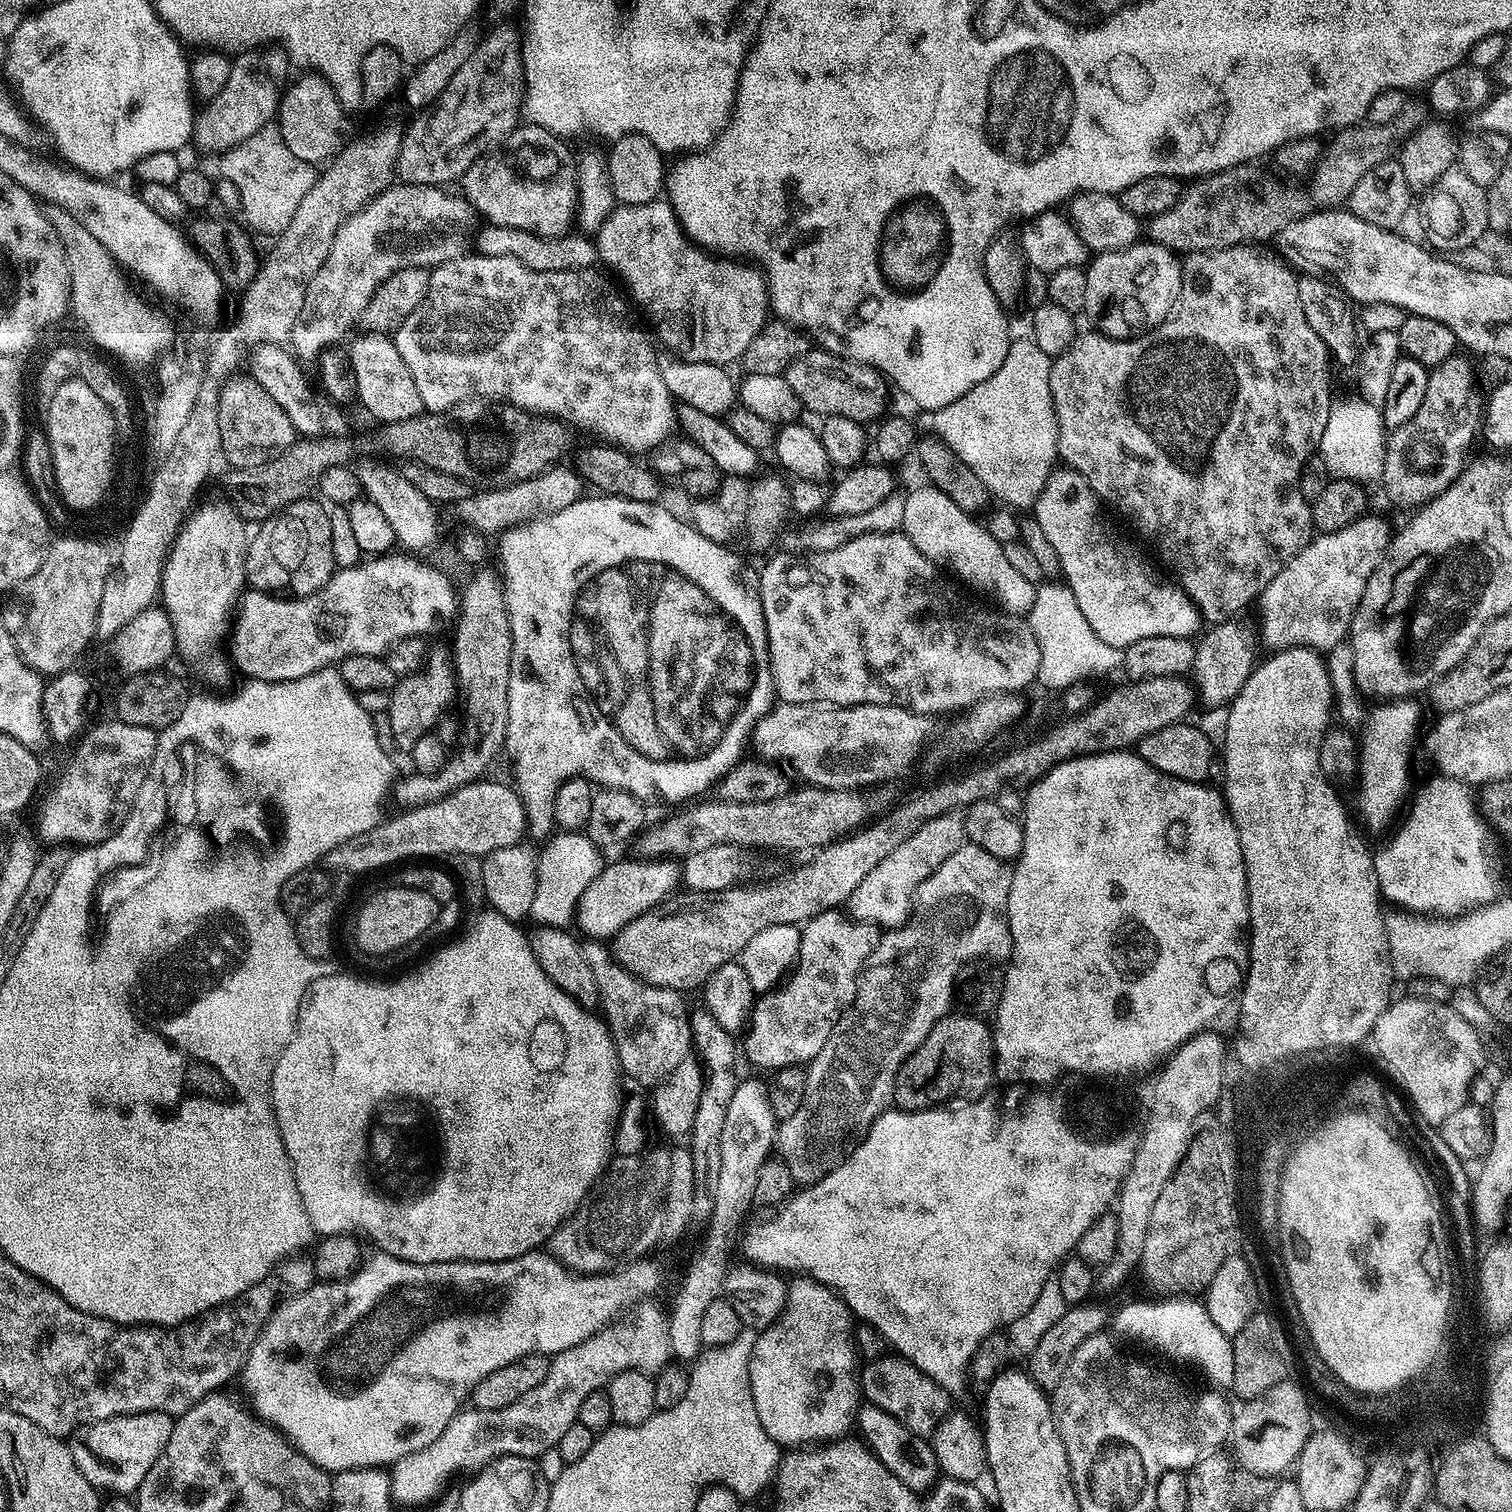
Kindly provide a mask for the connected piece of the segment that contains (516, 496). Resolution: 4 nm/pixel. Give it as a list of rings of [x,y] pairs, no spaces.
[[[553,466],[539,476],[523,480],[517,484],[492,486],[487,490],[473,491],[458,506],[460,516],[465,520],[467,527],[474,532],[483,534],[503,534],[510,528],[520,524],[528,524],[532,520],[541,520],[544,516],[558,514],[558,510],[566,510],[566,506],[574,506],[584,495],[586,484],[581,479],[577,469],[560,468]]]

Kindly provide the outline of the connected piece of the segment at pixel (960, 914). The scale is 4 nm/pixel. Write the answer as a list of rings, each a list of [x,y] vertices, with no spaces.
[[[964,843],[930,878],[918,886],[912,915],[905,924],[885,931],[860,970],[856,997],[851,1008],[834,1026],[826,1046],[807,1065],[806,1090],[796,1113],[779,1121],[774,1141],[775,1151],[785,1167],[792,1170],[797,1185],[818,1183],[843,1162],[849,1151],[864,1139],[865,1130],[883,1112],[889,1111],[898,1070],[922,1046],[926,1034],[954,1004],[954,989],[960,971],[973,962],[1004,962],[1012,955],[1012,935],[1008,925],[1008,899],[1012,868],[977,844]]]

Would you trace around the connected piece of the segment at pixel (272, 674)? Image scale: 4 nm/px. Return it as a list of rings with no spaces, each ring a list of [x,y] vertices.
[[[380,554],[375,558],[365,559],[363,562],[355,564],[353,568],[342,568],[333,571],[332,577],[326,582],[324,588],[319,588],[314,594],[306,596],[277,596],[256,589],[249,589],[243,593],[238,604],[236,617],[230,634],[230,644],[232,640],[232,656],[230,658],[233,665],[240,668],[241,672],[246,674],[245,677],[260,681],[296,681],[298,678],[308,677],[314,672],[320,672],[324,668],[333,667],[339,664],[345,658],[353,654],[370,654],[371,656],[385,655],[390,648],[398,641],[406,637],[425,635],[436,622],[438,616],[444,618],[448,615],[451,617],[456,610],[457,597],[452,590],[452,584],[448,581],[448,576],[444,572],[439,572],[436,568],[431,568],[428,564],[423,564],[412,554]]]

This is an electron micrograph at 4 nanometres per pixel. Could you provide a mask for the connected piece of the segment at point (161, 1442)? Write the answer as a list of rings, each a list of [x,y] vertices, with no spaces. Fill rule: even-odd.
[[[164,1412],[115,1416],[109,1420],[83,1424],[67,1437],[66,1443],[78,1470],[82,1470],[82,1474],[95,1488],[105,1493],[108,1491],[108,1494],[132,1494],[139,1489],[150,1466],[158,1462],[162,1450],[166,1450],[173,1423],[173,1417]]]

